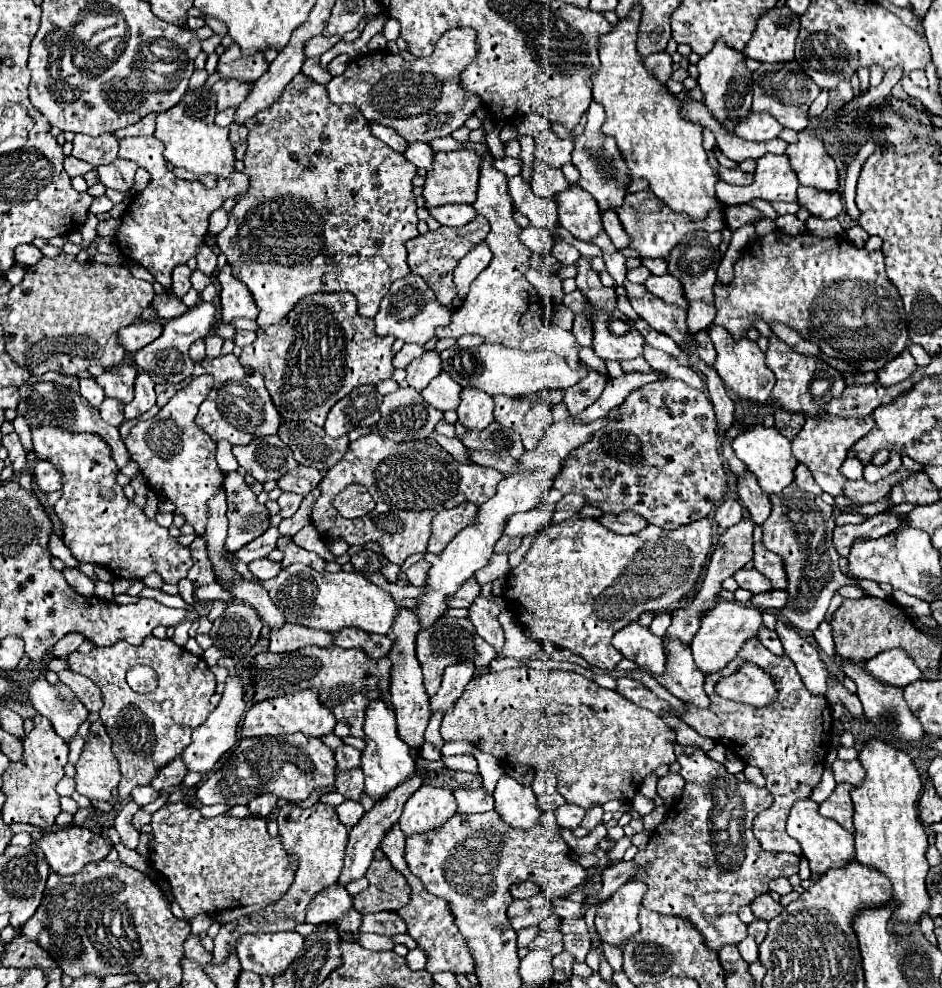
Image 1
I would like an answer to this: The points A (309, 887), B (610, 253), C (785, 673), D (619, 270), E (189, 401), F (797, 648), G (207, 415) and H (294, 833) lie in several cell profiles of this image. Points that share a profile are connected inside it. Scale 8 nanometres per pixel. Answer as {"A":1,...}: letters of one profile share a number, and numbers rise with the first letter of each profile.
{"A":1,"B":2,"C":3,"D":2,"E":4,"F":5,"G":6,"H":1}

